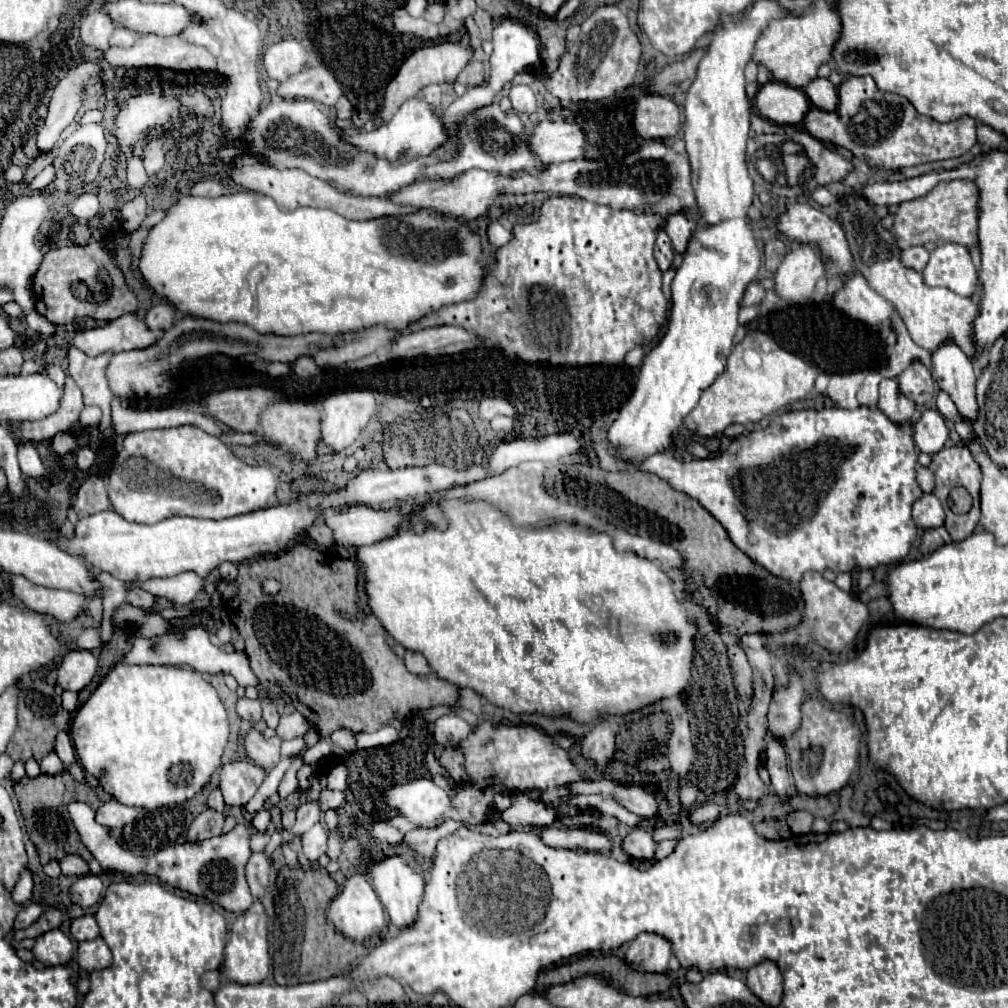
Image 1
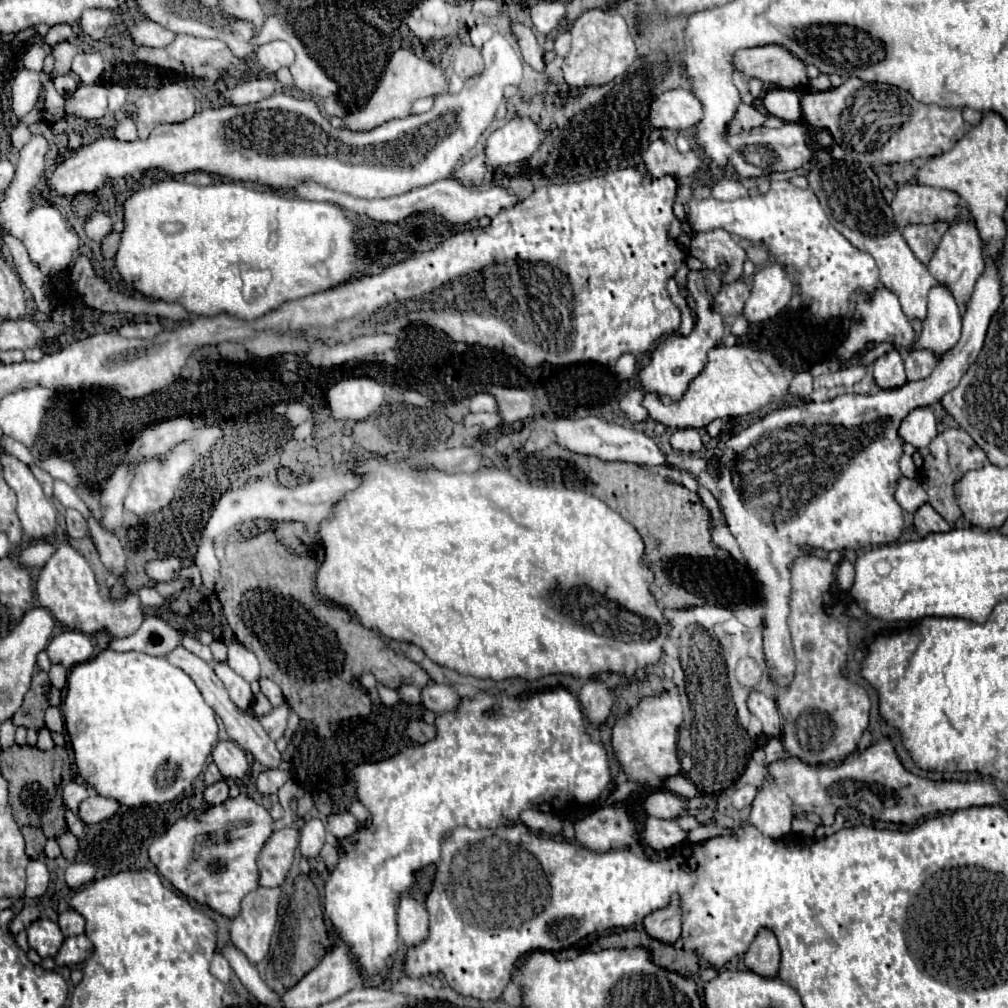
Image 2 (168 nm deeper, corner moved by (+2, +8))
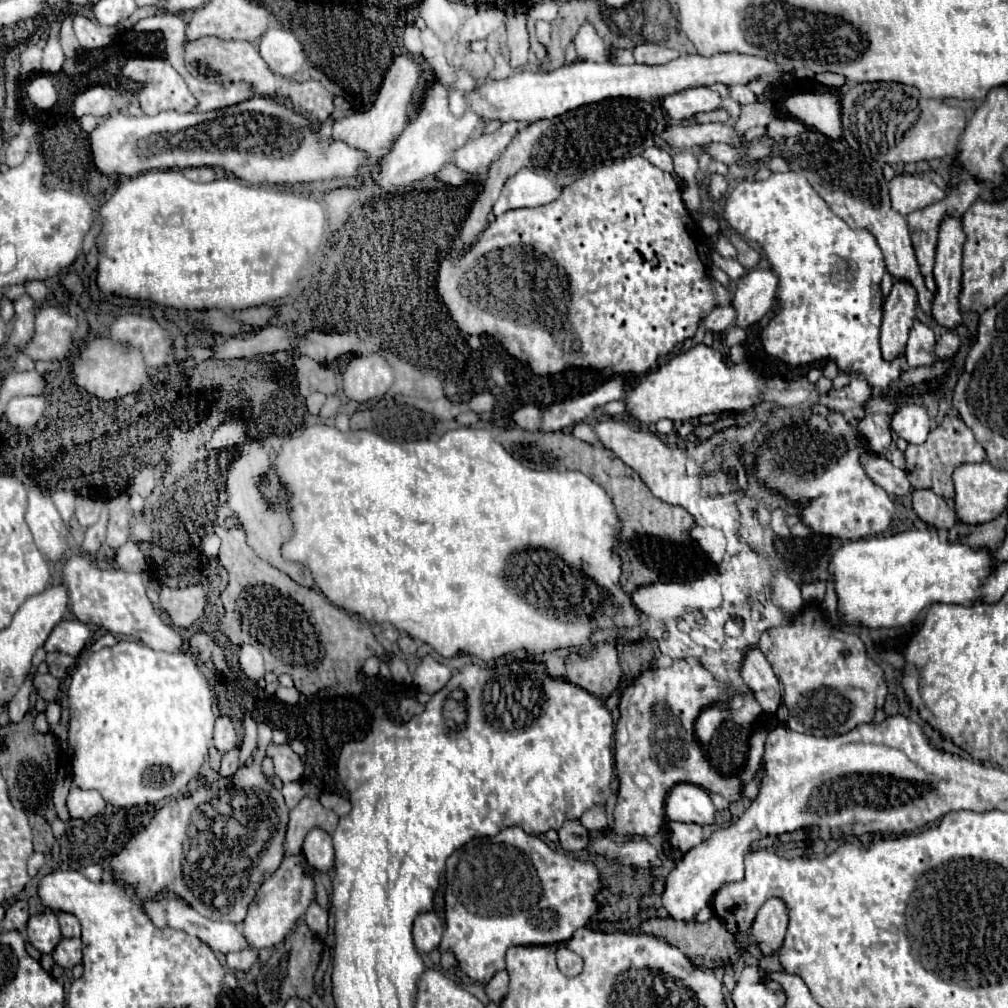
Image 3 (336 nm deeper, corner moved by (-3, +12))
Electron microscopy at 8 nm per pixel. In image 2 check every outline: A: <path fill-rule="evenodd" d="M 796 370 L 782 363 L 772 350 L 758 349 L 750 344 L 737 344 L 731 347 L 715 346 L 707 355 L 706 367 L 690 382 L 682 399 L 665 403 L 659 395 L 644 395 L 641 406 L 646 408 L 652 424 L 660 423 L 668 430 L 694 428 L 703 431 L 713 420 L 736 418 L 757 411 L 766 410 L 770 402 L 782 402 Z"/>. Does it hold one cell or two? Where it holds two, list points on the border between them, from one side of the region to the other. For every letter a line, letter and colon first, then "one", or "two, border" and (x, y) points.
A: one

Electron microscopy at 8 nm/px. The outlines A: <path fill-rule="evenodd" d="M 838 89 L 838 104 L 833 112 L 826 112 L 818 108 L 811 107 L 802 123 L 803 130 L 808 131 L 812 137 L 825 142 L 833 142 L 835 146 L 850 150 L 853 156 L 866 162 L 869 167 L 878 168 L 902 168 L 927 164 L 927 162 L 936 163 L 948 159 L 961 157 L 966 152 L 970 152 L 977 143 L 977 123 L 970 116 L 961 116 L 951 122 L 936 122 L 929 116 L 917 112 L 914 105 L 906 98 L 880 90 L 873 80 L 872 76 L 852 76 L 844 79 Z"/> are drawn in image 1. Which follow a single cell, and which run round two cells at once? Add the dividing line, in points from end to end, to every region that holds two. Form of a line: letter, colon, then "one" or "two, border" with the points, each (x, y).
A: one

